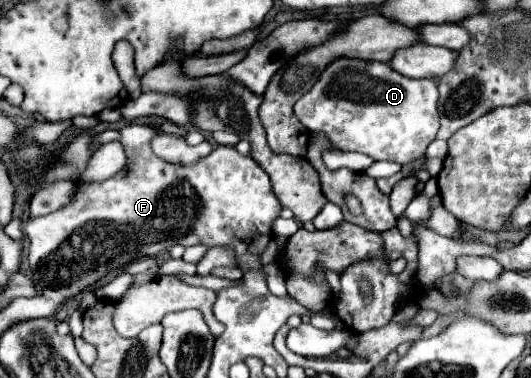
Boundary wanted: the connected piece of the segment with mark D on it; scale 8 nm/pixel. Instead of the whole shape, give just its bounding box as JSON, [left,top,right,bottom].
[295,58,439,164]

